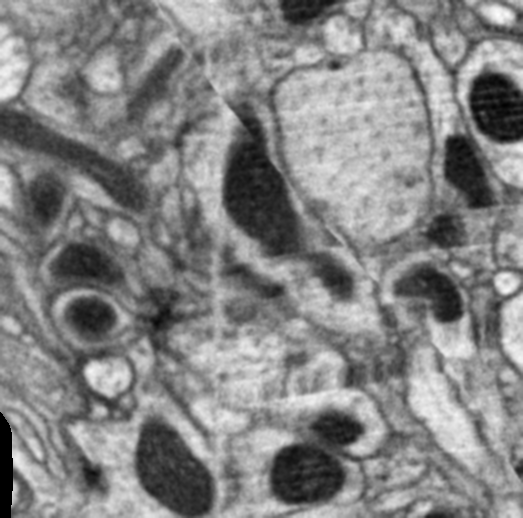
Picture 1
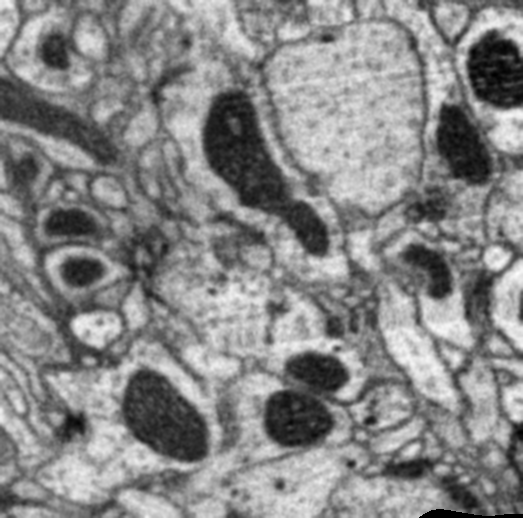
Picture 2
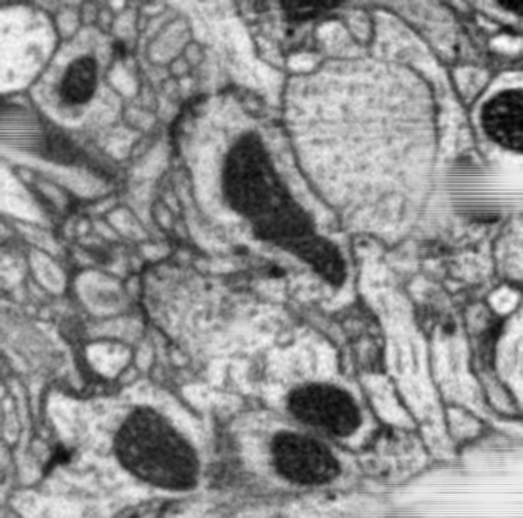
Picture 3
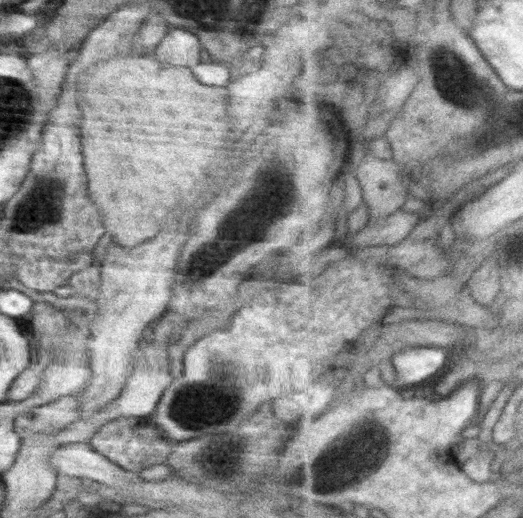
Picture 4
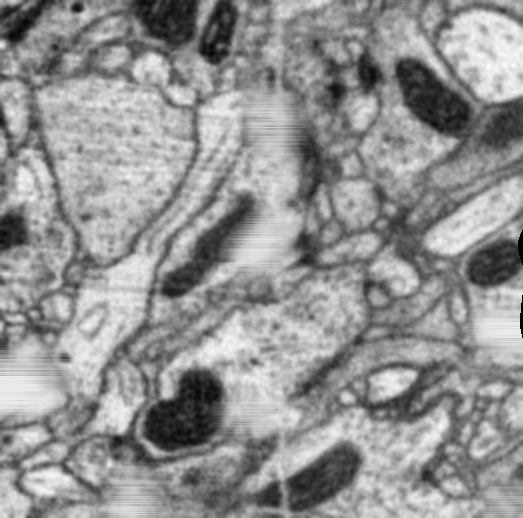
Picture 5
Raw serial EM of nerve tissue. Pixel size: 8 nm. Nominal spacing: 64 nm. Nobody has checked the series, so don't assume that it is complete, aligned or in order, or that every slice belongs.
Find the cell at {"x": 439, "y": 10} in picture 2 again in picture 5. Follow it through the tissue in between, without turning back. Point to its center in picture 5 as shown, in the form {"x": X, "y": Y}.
{"x": 12, "y": 97}

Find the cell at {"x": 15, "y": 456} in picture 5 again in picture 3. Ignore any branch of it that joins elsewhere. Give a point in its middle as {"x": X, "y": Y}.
{"x": 465, "y": 428}

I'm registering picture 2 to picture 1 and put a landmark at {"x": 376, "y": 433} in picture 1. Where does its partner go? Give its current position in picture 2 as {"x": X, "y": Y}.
{"x": 360, "y": 380}

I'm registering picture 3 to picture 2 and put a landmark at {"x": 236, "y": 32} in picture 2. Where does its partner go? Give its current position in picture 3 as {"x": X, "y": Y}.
{"x": 251, "y": 58}

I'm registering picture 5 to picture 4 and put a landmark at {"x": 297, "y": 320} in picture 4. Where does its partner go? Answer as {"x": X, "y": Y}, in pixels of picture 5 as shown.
{"x": 270, "y": 338}

